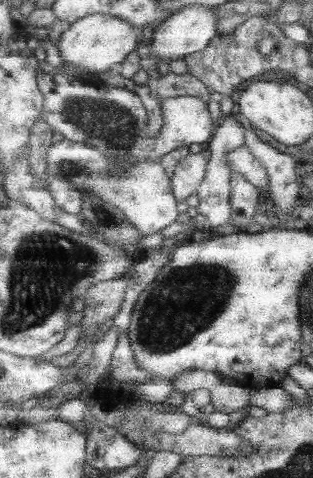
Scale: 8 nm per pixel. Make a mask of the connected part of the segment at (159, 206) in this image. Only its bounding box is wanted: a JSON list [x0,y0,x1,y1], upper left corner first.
[46,138,179,237]

